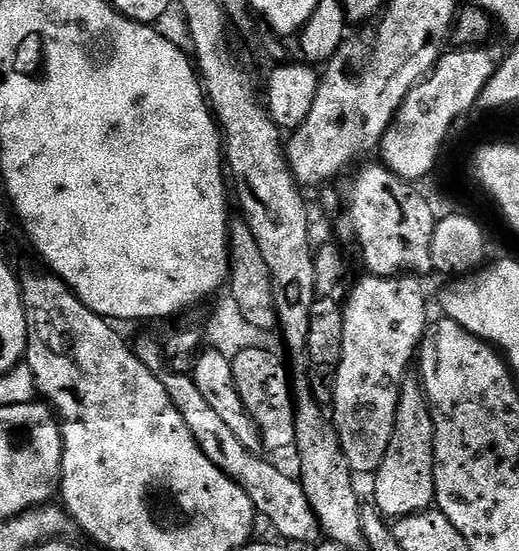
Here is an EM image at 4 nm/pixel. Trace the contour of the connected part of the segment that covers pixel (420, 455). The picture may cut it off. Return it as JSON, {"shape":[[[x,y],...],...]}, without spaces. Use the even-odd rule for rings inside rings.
{"shape":[[[409,375],[404,381],[402,395],[398,403],[398,415],[394,419],[394,439],[390,439],[390,448],[386,451],[386,459],[376,468],[372,485],[372,497],[375,508],[385,519],[409,517],[415,513],[423,513],[433,508],[436,499],[434,487],[434,463],[436,462],[436,428],[432,418],[432,409],[428,405],[428,396],[424,394],[423,384],[415,376]]]}

